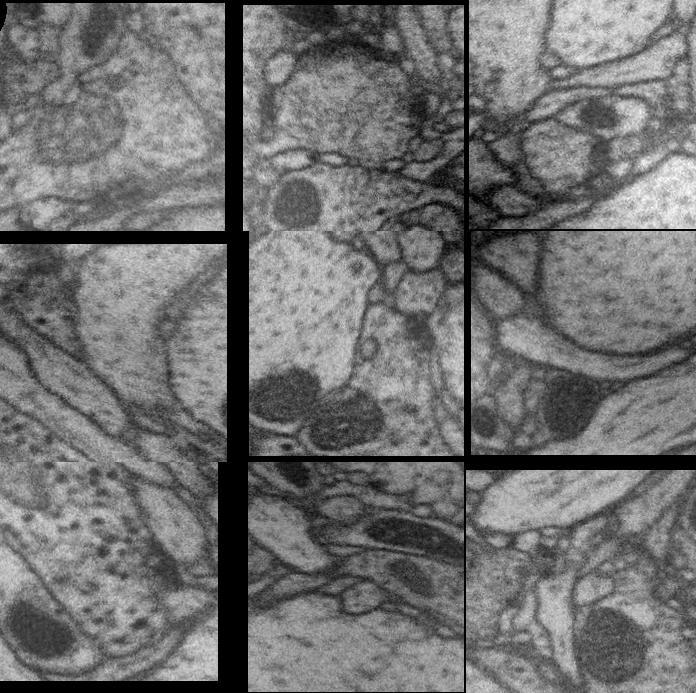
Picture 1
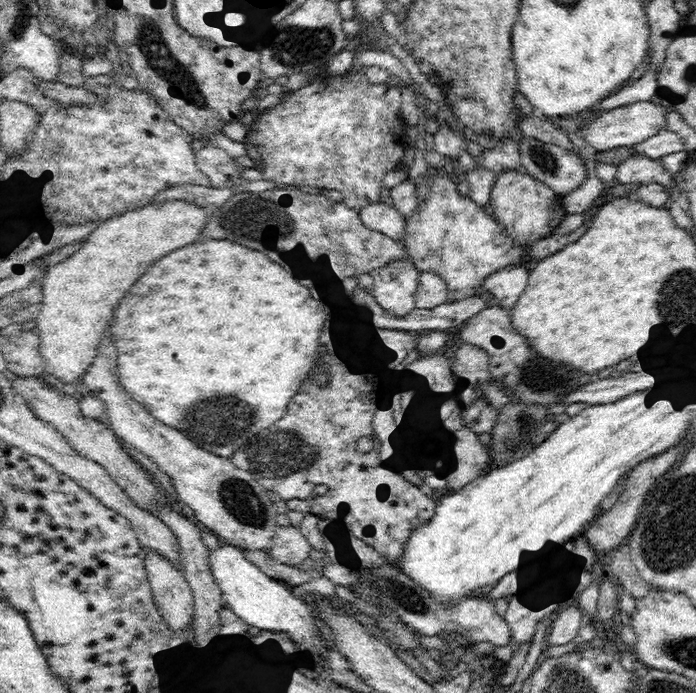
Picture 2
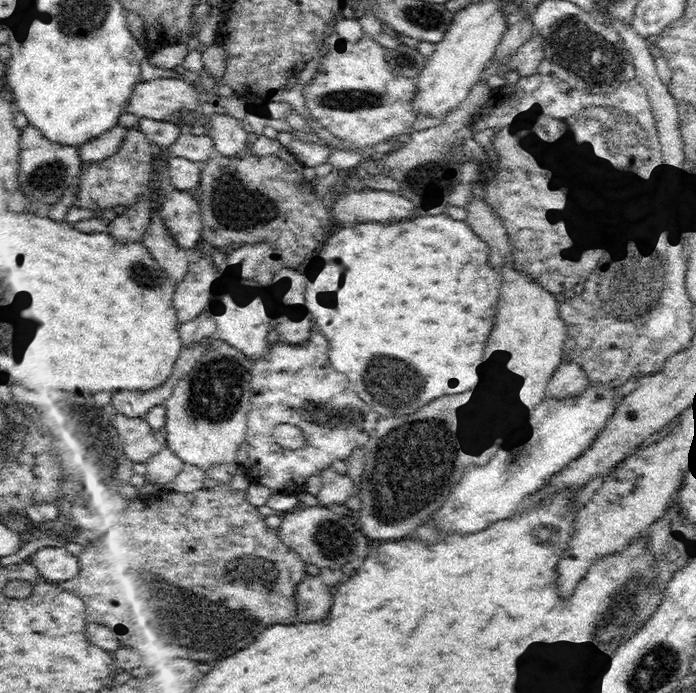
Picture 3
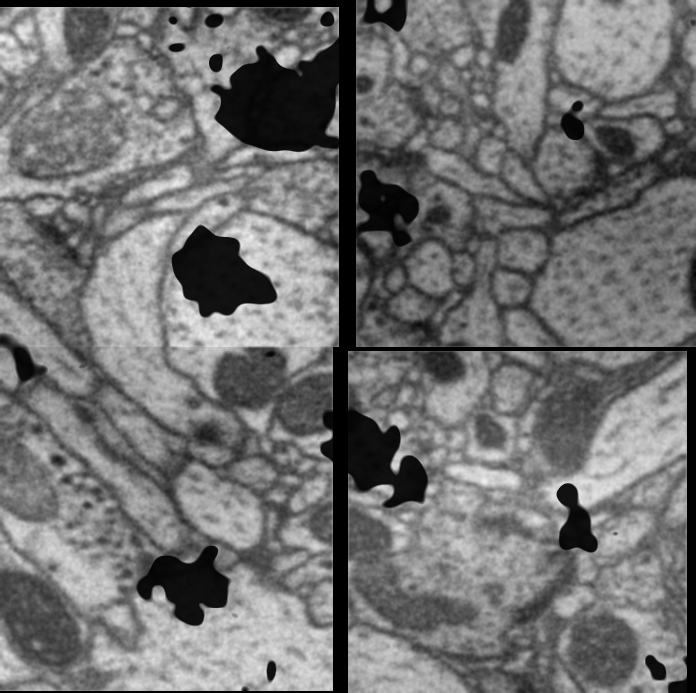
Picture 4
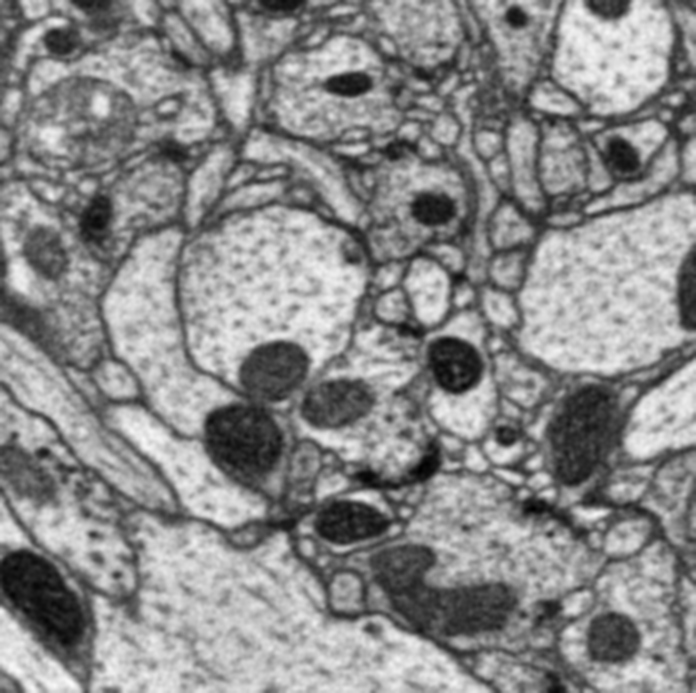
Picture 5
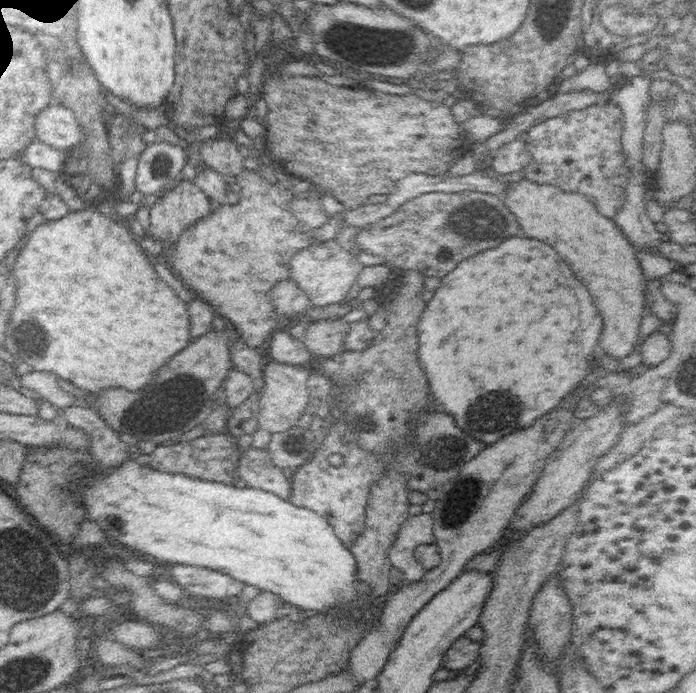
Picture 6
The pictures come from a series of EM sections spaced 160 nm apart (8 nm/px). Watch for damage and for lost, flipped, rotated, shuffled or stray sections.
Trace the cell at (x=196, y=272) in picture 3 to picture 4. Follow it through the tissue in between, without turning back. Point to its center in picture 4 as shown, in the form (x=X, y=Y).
(x=522, y=331)

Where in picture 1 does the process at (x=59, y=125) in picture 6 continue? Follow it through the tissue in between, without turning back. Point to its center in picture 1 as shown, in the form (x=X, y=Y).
(x=656, y=62)

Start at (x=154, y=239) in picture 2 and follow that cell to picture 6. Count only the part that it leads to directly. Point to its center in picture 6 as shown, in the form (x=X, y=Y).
(x=601, y=257)

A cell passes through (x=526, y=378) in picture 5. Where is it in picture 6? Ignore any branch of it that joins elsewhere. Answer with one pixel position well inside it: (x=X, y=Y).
(x=257, y=468)

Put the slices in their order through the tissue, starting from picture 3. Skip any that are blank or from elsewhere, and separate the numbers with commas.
3, 5, 4, 1, 2, 6

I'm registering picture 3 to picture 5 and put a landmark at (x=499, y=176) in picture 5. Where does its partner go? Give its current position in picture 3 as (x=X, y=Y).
(x=184, y=186)

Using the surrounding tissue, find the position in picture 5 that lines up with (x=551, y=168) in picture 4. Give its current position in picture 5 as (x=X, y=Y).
(x=544, y=168)

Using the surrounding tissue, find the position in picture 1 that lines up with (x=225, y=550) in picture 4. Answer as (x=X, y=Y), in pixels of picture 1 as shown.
(x=264, y=543)

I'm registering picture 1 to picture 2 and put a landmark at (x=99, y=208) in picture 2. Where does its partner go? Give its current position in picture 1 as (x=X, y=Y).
(x=133, y=192)

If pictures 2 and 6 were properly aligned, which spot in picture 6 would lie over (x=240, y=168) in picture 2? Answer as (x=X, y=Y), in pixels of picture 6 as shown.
(x=483, y=163)

